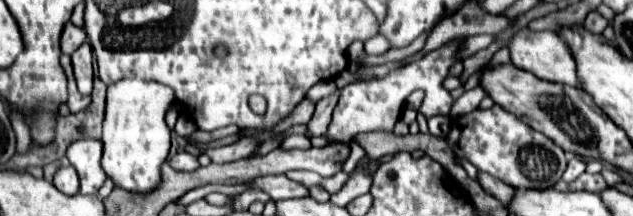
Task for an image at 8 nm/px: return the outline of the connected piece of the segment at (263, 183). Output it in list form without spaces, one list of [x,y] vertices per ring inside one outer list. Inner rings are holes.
[[[263,176],[263,178],[255,178],[249,182],[249,188],[257,188],[263,190],[271,196],[271,200],[285,200],[285,198],[301,198],[301,196],[309,196],[309,190],[293,180],[289,180],[287,176]]]

